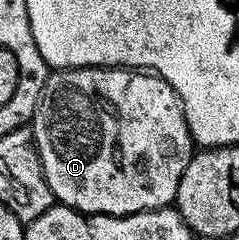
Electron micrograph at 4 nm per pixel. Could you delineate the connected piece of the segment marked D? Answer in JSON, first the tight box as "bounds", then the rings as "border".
{"bounds":[32,68,196,216],"border":[[[59,68],[51,71],[38,99],[38,108],[34,112],[32,127],[34,140],[38,144],[38,156],[42,160],[42,169],[55,201],[59,205],[74,208],[77,212],[85,212],[92,216],[131,216],[137,212],[147,212],[153,208],[173,205],[176,190],[180,186],[180,178],[196,151],[196,145],[194,139],[190,137],[188,122],[184,118],[184,110],[176,90],[172,90],[172,86],[168,86],[168,82],[164,82],[161,76],[133,68]]]}

